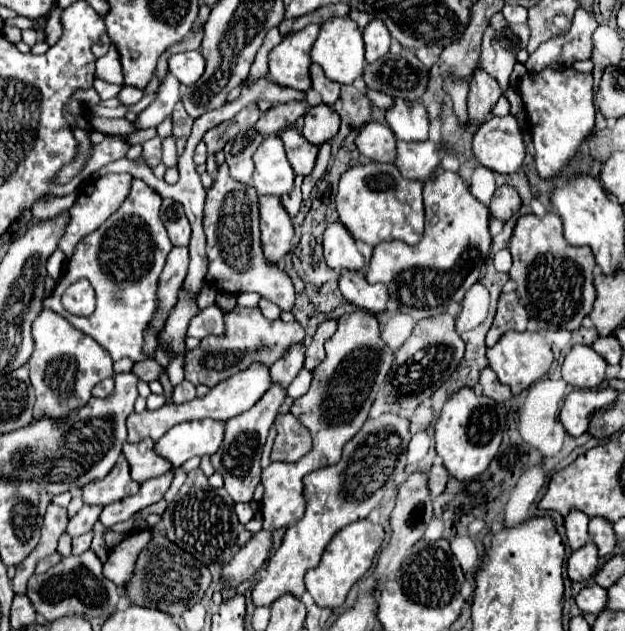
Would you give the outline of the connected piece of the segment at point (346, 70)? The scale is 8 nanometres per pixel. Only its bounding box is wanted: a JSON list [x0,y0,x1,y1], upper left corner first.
[310,17,366,85]

